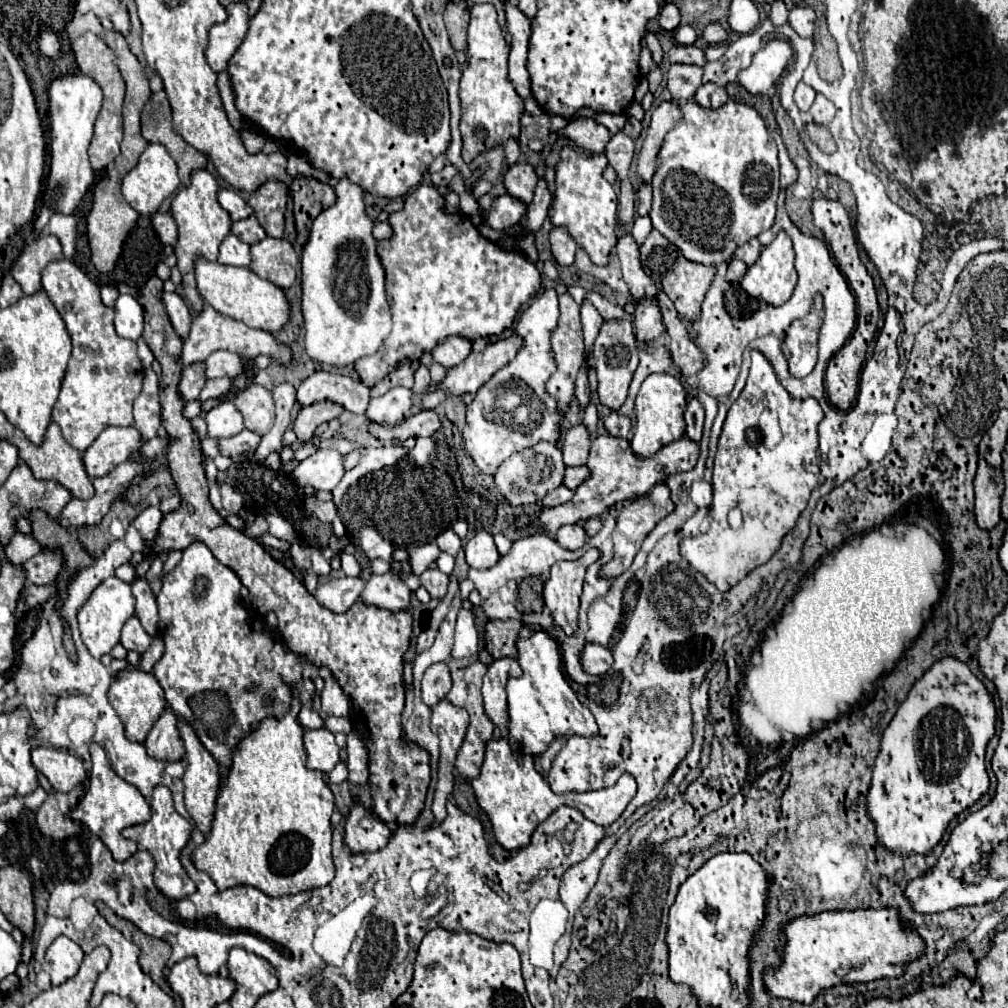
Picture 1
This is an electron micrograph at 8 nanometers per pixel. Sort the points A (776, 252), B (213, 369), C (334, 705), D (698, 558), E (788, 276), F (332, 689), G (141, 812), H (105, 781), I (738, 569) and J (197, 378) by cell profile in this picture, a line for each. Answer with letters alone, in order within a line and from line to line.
A E
B
C F
D I
G H
J

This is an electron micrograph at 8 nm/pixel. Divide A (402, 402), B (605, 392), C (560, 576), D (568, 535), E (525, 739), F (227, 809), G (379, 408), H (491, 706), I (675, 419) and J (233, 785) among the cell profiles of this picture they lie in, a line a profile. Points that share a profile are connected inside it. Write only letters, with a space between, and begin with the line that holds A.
A G
B
C
D
E
F J
H
I

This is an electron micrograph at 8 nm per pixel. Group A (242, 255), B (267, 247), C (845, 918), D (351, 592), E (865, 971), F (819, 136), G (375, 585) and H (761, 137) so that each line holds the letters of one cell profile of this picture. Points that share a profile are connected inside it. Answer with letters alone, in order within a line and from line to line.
A
B
C E
D
F
G
H

